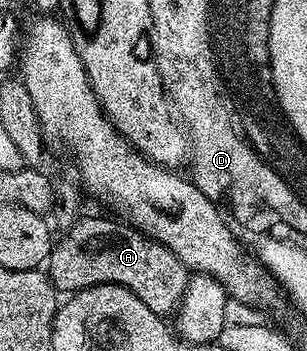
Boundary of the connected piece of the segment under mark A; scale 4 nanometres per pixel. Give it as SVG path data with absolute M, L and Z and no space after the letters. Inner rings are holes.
M82 218L75 219L65 229L66 237L59 239L50 252L48 275L59 293L82 292L97 284L119 284L132 290L157 316L166 318L178 311L192 276L172 250L117 219Z

